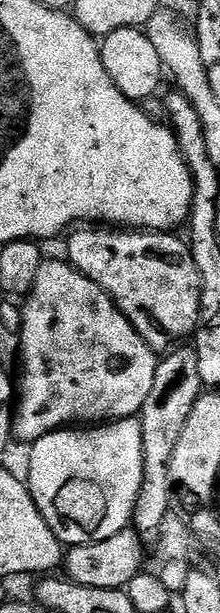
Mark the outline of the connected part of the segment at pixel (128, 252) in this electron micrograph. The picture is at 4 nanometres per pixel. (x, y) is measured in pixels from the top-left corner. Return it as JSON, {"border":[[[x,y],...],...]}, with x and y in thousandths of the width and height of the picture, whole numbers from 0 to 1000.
{"border":[[[350,370],[309,382],[309,387],[309,431],[327,432],[336,439],[355,439],[395,455],[414,455],[414,462],[445,465],[445,468],[532,496],[541,507],[559,507],[559,514],[614,533],[614,540],[627,546],[636,546],[700,573],[764,573],[791,568],[809,560],[873,551],[882,545],[891,545],[895,530],[914,525],[914,450],[905,449],[905,436],[886,436],[886,423],[868,416],[855,398],[845,398],[827,388],[818,393],[805,383],[768,377],[627,377],[582,370]]]}

